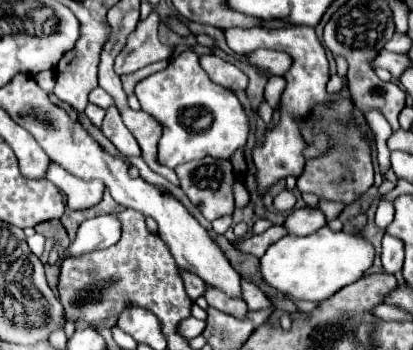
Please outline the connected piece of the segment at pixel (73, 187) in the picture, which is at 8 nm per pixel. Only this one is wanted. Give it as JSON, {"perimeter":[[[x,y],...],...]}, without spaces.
{"perimeter":[[[56,163],[50,165],[46,179],[50,183],[54,183],[66,195],[66,203],[74,211],[90,209],[90,207],[94,207],[102,201],[104,187],[102,187],[100,181],[86,183],[84,179],[78,179],[74,175],[70,175],[68,171],[62,171],[62,167],[58,167]]]}

